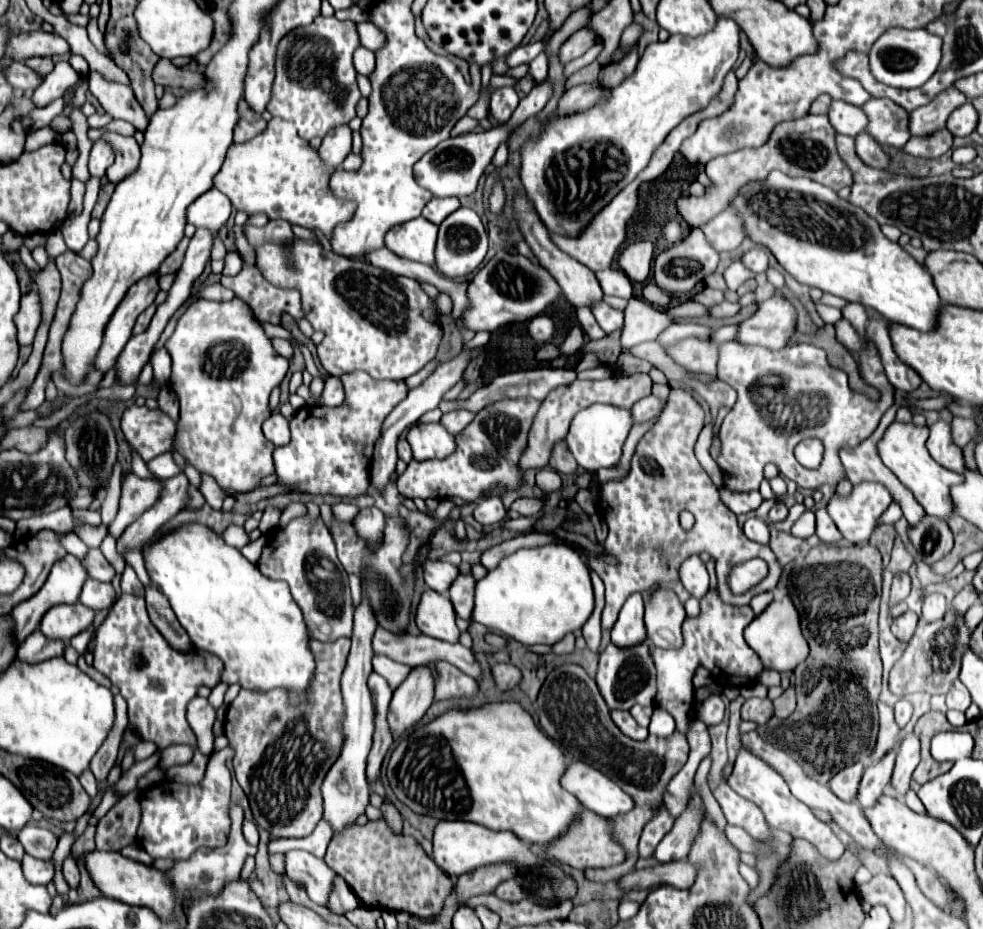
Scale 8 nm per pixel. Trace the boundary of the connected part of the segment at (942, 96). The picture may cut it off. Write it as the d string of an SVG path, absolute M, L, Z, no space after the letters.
M956 88L940 92L930 104L910 112L910 122L908 122L910 136L932 136L940 132L942 128L946 128L948 116L964 102L966 102L964 94L958 92Z

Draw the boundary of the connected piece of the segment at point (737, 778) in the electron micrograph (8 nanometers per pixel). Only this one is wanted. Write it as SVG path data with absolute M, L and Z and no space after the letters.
M740 746L740 752L738 752L736 762L734 762L734 770L732 770L730 778L728 778L728 784L730 784L730 788L734 792L738 792L740 796L744 796L750 802L760 806L760 810L764 812L764 816L766 816L766 820L768 820L768 824L772 828L784 830L784 832L792 834L794 838L804 838L804 840L812 842L818 848L818 852L822 856L826 856L828 860L838 860L844 854L846 846L830 830L830 826L820 822L806 804L802 804L798 798L792 796L792 792L788 790L788 784L784 782L784 778L774 768L764 764L764 760L760 760L756 754L752 754L744 746Z

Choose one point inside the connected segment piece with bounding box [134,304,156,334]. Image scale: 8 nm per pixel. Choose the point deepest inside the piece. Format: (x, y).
(144, 319)

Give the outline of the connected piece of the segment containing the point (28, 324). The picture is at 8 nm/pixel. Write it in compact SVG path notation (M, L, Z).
M36 292L22 296L20 312L16 314L14 322L18 326L18 344L30 346L34 342L36 330L40 326L40 300L38 300Z

